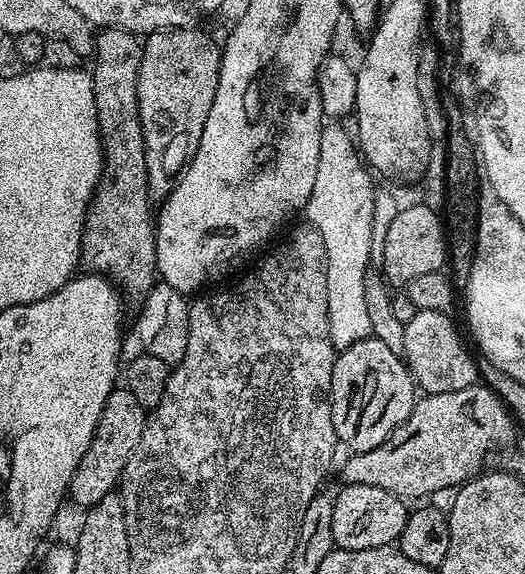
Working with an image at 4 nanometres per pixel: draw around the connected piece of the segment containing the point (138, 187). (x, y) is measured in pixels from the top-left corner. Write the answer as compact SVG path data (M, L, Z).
M107 28L95 36L91 75L101 131L103 167L101 181L97 183L97 191L85 216L81 258L84 267L89 267L86 269L104 274L125 288L138 288L145 294L153 287L157 276L157 238L155 216L152 211L149 213L151 193L137 93L142 47L138 36L127 30Z

